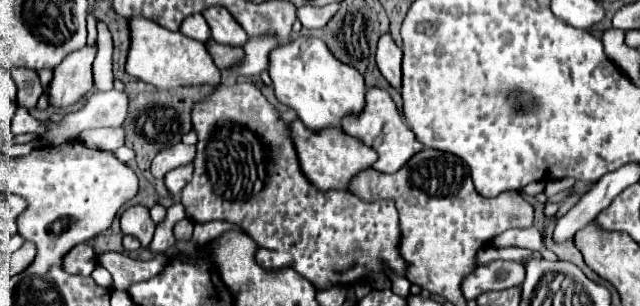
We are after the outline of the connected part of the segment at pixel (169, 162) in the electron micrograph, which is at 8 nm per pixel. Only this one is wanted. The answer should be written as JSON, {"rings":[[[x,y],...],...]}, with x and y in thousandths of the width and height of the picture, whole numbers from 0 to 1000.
{"rings":[[[277,467],[273,480],[264,480],[258,493],[252,493],[236,539],[236,565],[242,572],[242,585],[255,585],[261,559],[283,546],[289,533],[298,533],[305,513],[305,474],[289,474],[289,467]]]}

